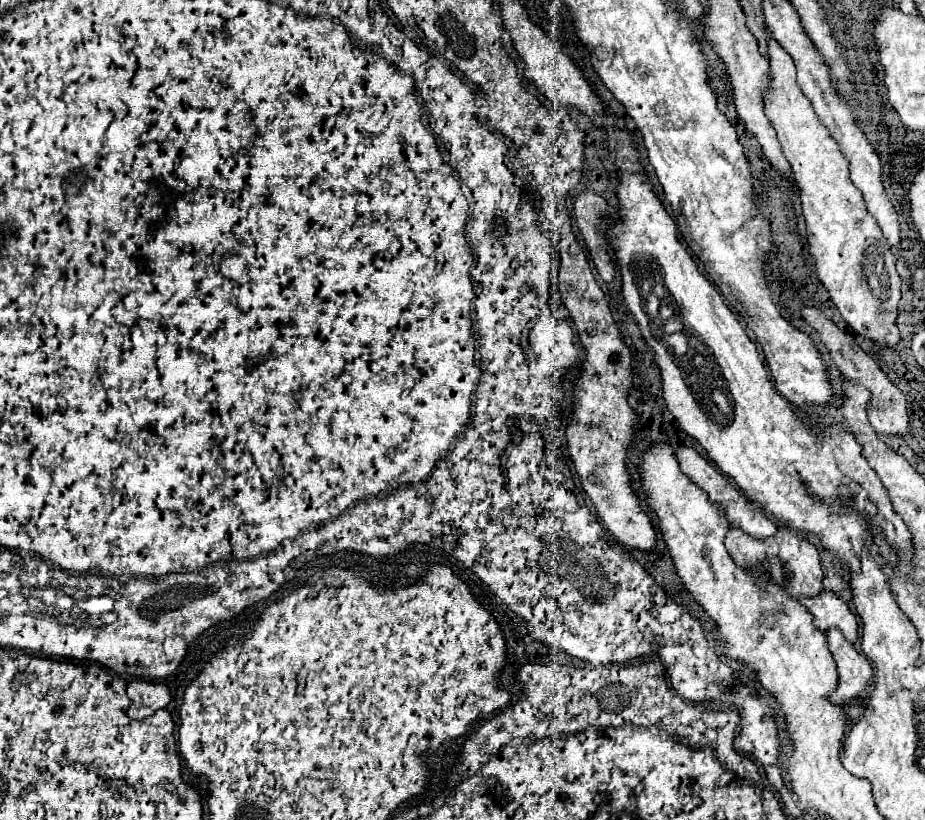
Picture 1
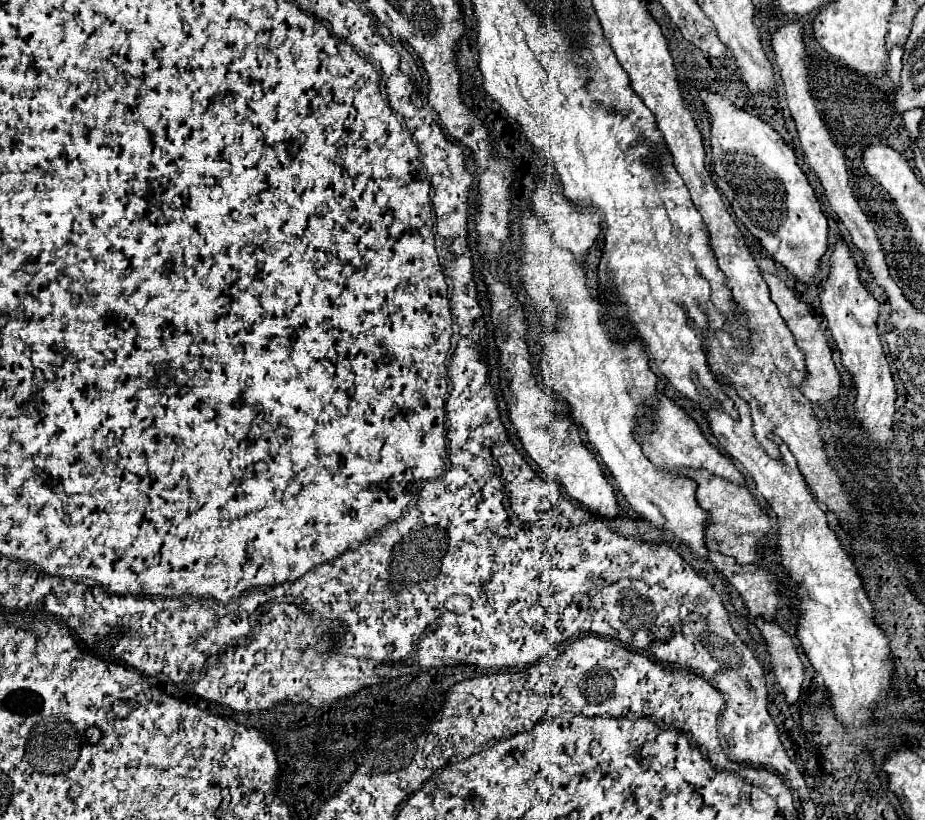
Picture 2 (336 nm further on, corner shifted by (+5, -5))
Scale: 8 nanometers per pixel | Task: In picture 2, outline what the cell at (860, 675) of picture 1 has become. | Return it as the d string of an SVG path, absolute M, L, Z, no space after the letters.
M755 619L755 627L767 645L769 663L787 697L787 703L795 703L801 695L803 665L791 637L777 623L765 619Z

